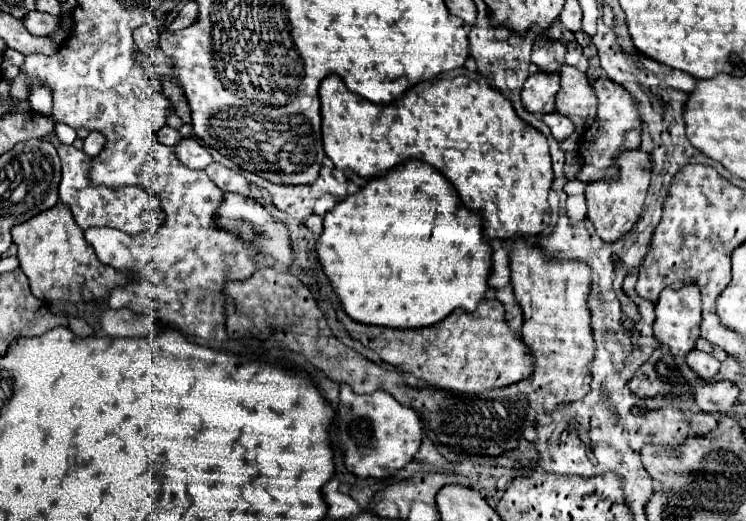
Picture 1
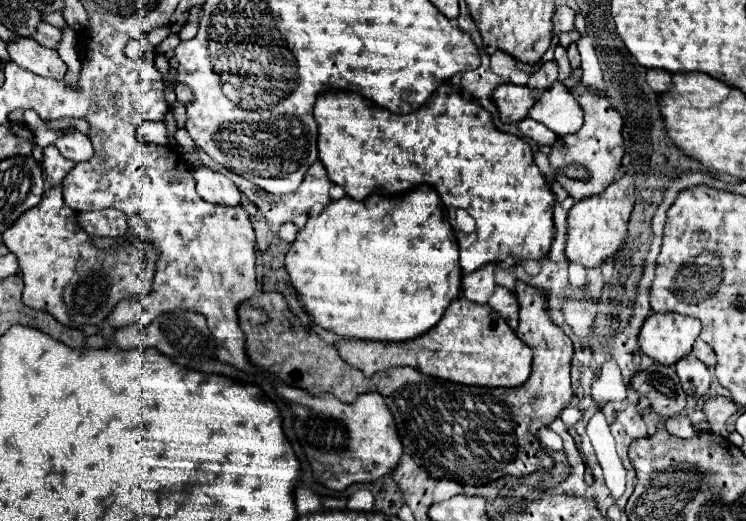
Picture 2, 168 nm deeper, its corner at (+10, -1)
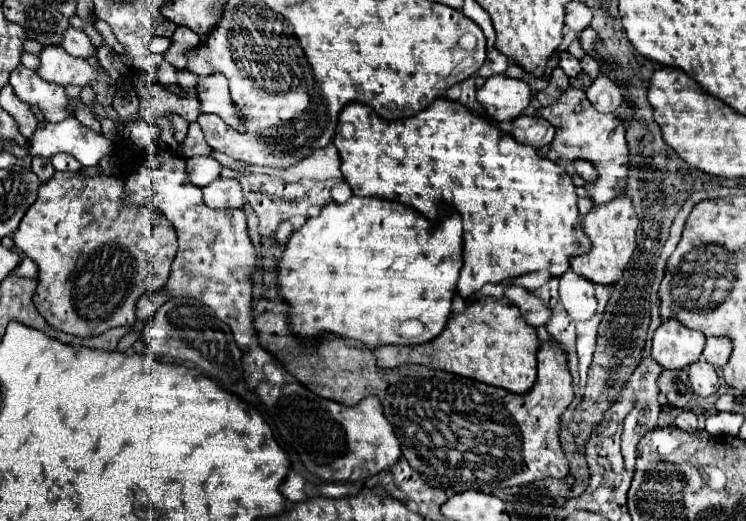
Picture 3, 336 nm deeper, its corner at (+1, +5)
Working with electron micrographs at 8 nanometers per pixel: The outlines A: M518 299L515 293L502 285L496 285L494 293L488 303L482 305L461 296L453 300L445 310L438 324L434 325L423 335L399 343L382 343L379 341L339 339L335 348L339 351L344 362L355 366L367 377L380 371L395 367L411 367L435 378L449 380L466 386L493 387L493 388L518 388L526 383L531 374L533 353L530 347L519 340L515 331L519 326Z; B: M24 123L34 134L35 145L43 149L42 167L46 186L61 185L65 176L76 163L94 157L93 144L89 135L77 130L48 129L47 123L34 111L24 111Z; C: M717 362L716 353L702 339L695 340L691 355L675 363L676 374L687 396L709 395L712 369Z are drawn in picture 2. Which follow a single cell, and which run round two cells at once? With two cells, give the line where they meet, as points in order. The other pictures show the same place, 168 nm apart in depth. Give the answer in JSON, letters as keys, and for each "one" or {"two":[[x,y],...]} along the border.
{"A":{"two":[[488,303],[501,317],[515,330]]},"B":{"two":[[43,149],[48,145],[53,145],[61,155],[77,162]]},"C":{"two":[[690,355],[697,357],[711,370]]}}

